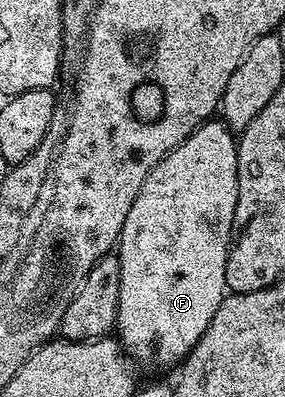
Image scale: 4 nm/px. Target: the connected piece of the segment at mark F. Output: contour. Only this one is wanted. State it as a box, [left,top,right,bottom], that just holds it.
[116,120,238,367]

